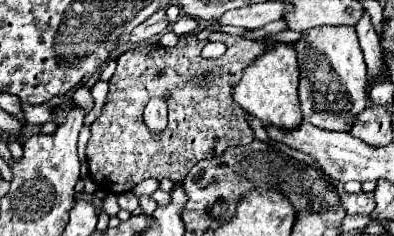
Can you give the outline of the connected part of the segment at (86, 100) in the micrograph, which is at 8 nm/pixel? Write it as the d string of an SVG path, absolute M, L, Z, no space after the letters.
M96 72L82 86L73 93L73 99L76 100L78 106L89 113L94 107L94 101L91 95L92 86L99 80L100 73Z

